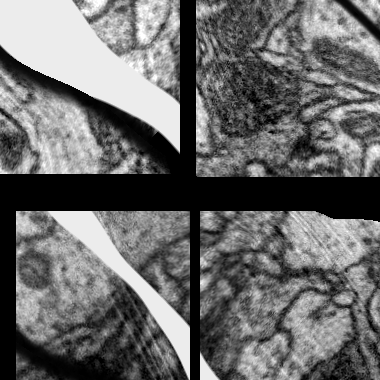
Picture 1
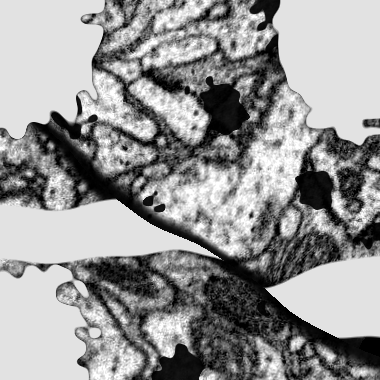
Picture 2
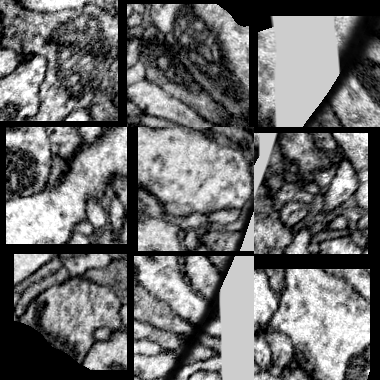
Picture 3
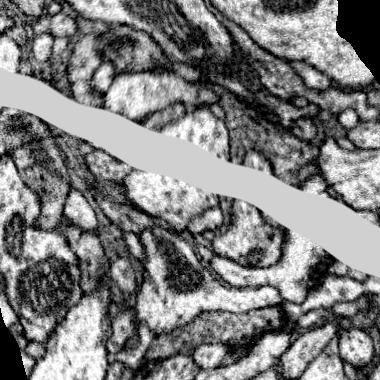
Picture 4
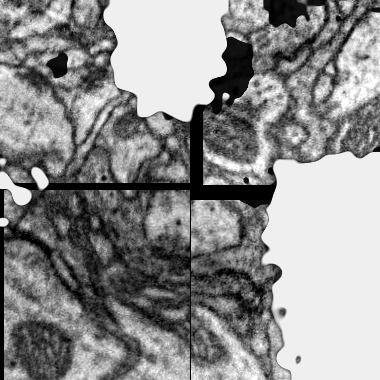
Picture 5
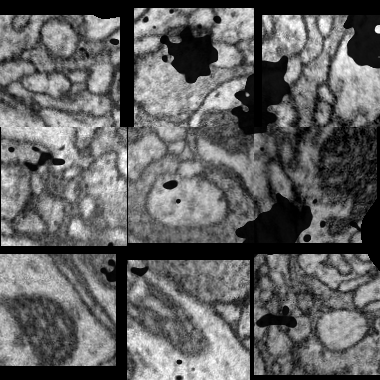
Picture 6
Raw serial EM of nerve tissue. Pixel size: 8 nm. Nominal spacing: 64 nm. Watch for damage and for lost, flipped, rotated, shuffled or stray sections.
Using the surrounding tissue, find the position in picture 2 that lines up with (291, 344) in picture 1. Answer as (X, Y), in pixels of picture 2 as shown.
(105, 121)

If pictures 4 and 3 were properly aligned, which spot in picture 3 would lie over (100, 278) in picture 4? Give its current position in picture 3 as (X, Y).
(68, 194)

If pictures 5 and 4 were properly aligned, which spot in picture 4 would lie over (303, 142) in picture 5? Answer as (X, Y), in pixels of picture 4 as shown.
(108, 266)

